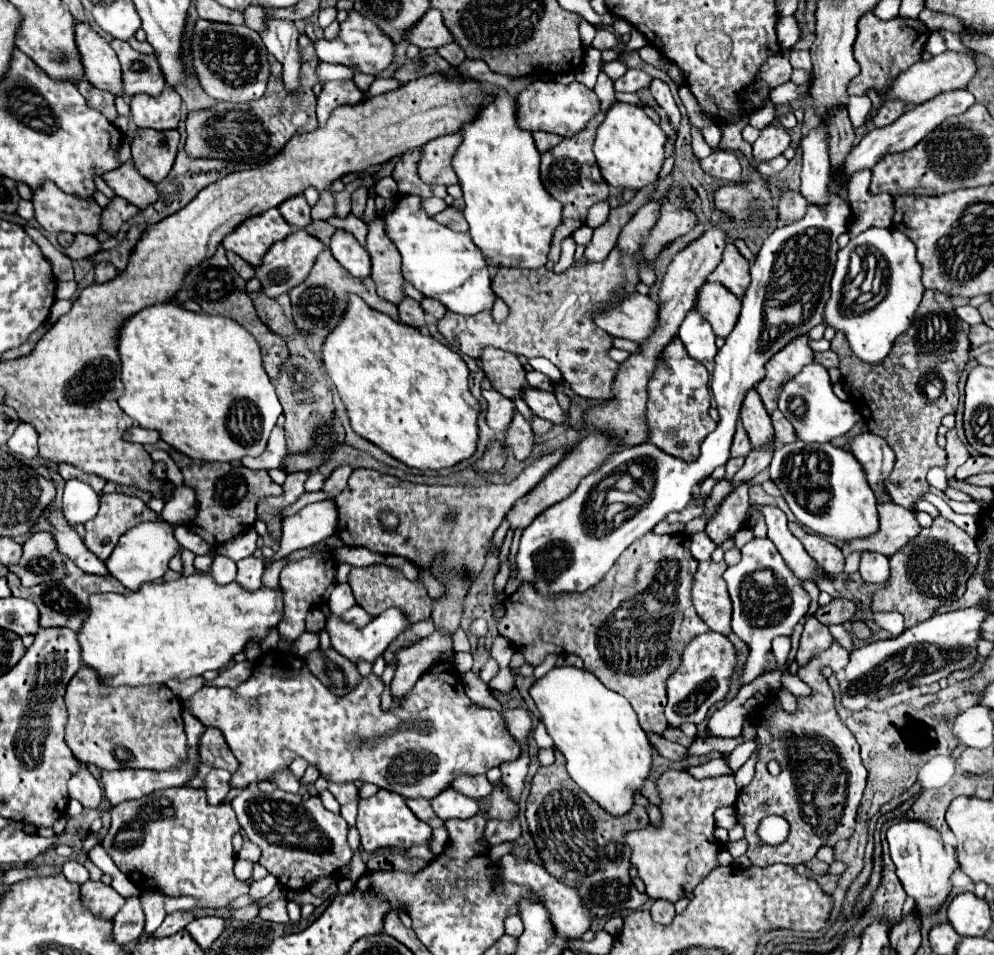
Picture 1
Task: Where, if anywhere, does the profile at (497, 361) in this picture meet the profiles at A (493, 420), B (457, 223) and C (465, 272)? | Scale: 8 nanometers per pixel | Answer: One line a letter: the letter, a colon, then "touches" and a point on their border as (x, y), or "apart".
A: touches (501, 393)
B: apart
C: apart

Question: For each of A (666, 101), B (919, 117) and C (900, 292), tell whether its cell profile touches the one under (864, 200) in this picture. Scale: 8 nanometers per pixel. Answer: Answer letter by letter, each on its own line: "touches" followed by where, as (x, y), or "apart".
A: apart
B: touches (855, 173)
C: touches (870, 227)

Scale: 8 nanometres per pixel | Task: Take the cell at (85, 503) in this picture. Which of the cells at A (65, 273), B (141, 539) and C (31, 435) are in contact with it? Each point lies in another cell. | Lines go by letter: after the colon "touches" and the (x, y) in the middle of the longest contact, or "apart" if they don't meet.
A: apart
B: apart
C: apart

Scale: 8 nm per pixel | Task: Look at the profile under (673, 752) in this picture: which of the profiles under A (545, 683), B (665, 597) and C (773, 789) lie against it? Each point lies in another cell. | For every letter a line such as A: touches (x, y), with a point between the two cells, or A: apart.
A: touches (649, 741)
B: touches (655, 732)
C: apart

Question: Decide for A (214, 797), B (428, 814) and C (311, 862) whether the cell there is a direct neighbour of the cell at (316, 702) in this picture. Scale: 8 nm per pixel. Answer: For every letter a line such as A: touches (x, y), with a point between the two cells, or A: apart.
A: touches (229, 780)
B: touches (418, 797)
C: touches (247, 787)

